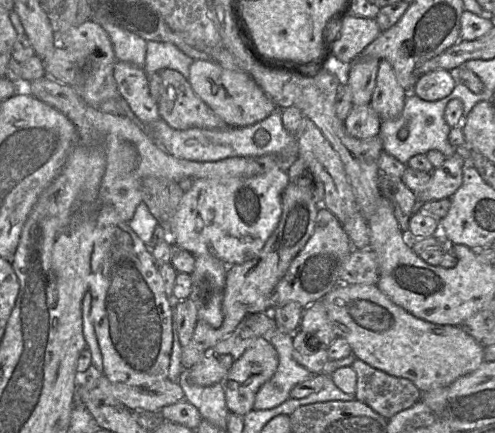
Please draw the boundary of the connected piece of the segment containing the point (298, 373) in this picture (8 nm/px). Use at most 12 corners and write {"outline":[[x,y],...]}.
{"outline":[[293,335],[267,339],[278,352],[273,377],[258,390],[253,410],[279,406],[294,386],[314,376],[294,359]]}

